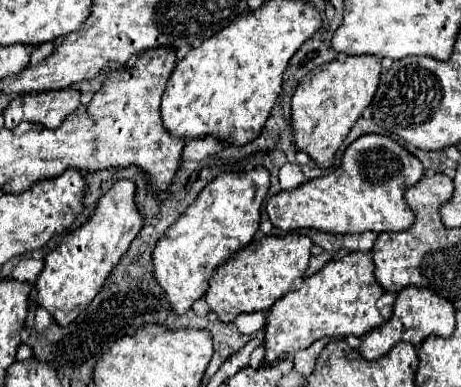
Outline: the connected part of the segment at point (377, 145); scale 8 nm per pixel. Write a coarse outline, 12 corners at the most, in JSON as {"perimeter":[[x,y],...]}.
{"perimeter":[[364,134],[338,168],[268,198],[280,230],[408,230],[422,162]]}

